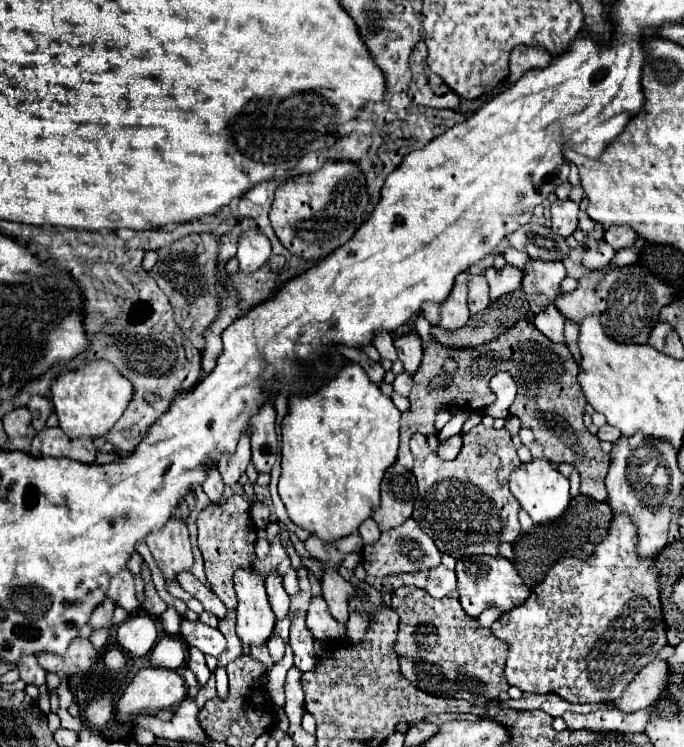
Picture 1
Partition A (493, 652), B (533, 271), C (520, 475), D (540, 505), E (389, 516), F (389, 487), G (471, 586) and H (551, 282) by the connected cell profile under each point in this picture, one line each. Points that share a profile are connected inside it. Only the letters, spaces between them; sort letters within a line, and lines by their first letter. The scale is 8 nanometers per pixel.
A
B H
C D
E F
G

